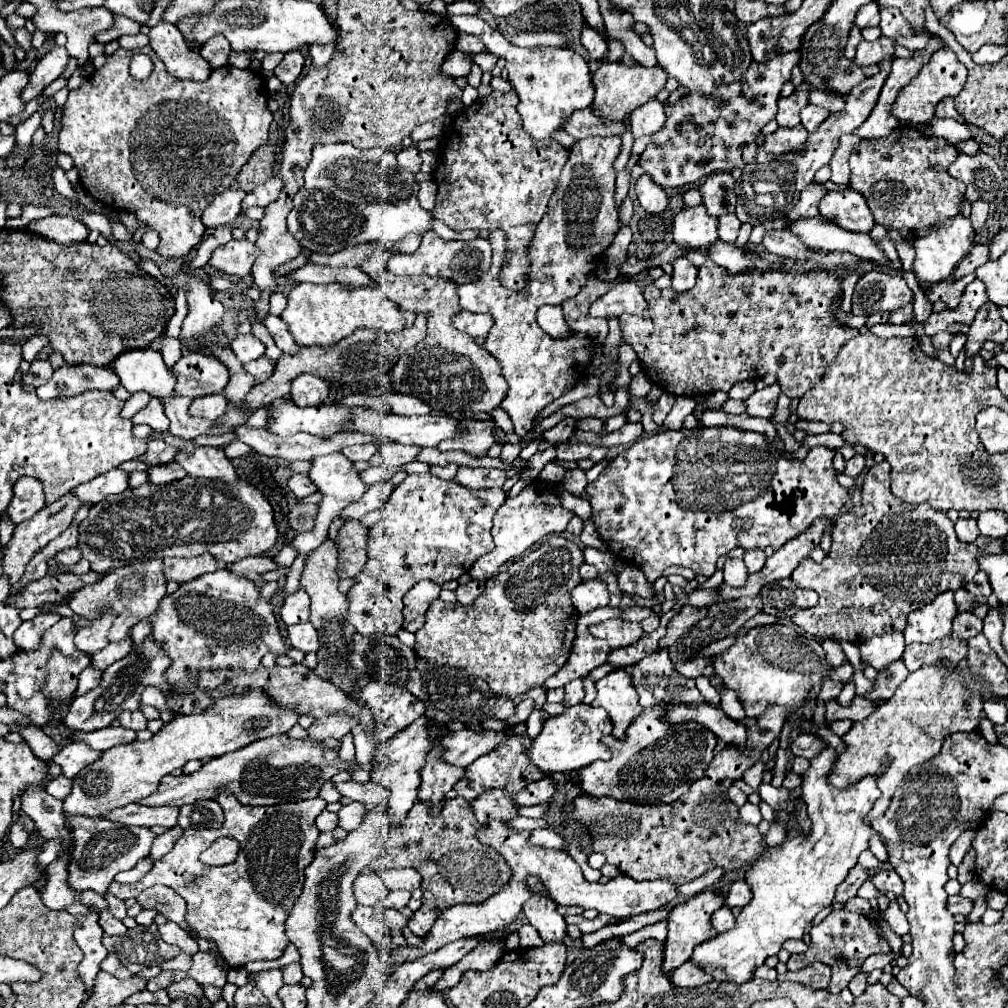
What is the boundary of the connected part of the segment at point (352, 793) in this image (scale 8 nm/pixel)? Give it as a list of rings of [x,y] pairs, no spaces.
[[[349,779],[345,783],[337,783],[335,787],[337,787],[337,791],[343,797],[349,797],[351,801],[359,801],[359,803],[363,803],[369,809],[377,807],[379,803],[385,803],[387,797],[389,797],[389,791],[383,785],[373,783],[373,781],[369,781],[369,783],[355,783],[355,781]]]

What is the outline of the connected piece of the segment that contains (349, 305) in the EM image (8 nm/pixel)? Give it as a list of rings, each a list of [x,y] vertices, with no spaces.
[[[299,283],[289,293],[289,305],[281,313],[281,319],[289,325],[289,331],[299,347],[331,347],[343,337],[361,327],[373,327],[381,333],[395,333],[405,327],[405,319],[395,303],[379,287],[347,289],[339,283],[313,287],[315,283]]]

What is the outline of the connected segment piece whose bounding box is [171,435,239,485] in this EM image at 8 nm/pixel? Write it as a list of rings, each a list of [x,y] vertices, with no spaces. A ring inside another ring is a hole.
[[[171,435],[171,445],[179,447],[179,453],[175,455],[175,461],[191,475],[211,481],[223,481],[227,485],[235,485],[239,481],[235,467],[223,453],[223,449],[217,447],[197,447],[191,441],[183,441],[179,437]]]

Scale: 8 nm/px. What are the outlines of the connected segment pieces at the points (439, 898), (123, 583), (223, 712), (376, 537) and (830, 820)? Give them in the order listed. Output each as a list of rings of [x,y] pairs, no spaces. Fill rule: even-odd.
[[[463,797],[447,799],[443,811],[435,817],[427,803],[417,801],[407,819],[387,841],[387,851],[377,859],[381,869],[411,867],[421,873],[423,883],[423,905],[413,913],[407,927],[413,935],[425,937],[431,931],[431,925],[441,915],[443,909],[457,903],[481,903],[495,895],[511,877],[511,869],[505,859],[491,847],[475,839],[477,831],[483,829],[471,815],[471,809]]]
[[[147,559],[143,563],[119,567],[111,573],[107,573],[101,581],[71,593],[69,595],[69,607],[73,609],[75,615],[79,615],[83,619],[95,619],[95,617],[103,615],[99,611],[99,607],[109,603],[111,605],[109,613],[117,613],[117,619],[109,631],[109,641],[119,641],[125,637],[125,633],[135,623],[139,623],[143,617],[151,615],[157,609],[161,597],[165,595],[165,585],[167,585],[167,579],[163,575],[163,559]]]
[[[263,691],[219,699],[213,707],[199,715],[177,715],[149,741],[133,741],[111,747],[101,755],[101,759],[79,771],[79,775],[73,779],[71,793],[63,801],[63,811],[69,815],[103,819],[103,813],[107,811],[149,797],[157,789],[161,777],[169,775],[177,767],[183,767],[187,761],[209,761],[247,747],[249,743],[263,737],[287,733],[297,723],[297,719],[299,715],[295,711],[277,707],[267,695],[263,695]],[[213,739],[219,741],[215,743]]]
[[[431,473],[407,475],[391,493],[383,505],[383,519],[369,529],[367,537],[367,563],[357,575],[357,583],[349,589],[349,611],[347,621],[361,635],[397,635],[403,629],[403,595],[421,579],[443,585],[457,580],[471,569],[475,559],[489,553],[495,545],[491,539],[491,523],[497,509],[505,503],[501,487],[493,489],[469,489],[459,485],[455,479],[439,479]]]
[[[811,721],[803,723],[801,731],[815,731],[827,743],[823,755],[811,759],[811,767],[803,773],[801,799],[807,805],[811,833],[801,837],[791,831],[781,847],[769,847],[769,851],[755,861],[751,871],[745,875],[745,881],[751,885],[753,899],[741,909],[735,927],[695,947],[691,963],[707,971],[715,981],[745,983],[767,957],[781,951],[787,939],[801,939],[813,917],[833,903],[835,887],[847,877],[849,869],[855,867],[859,853],[867,849],[871,827],[867,827],[863,819],[873,807],[873,801],[881,795],[875,785],[875,777],[861,779],[849,789],[831,787],[827,777],[831,763],[843,751],[843,739],[833,735],[827,725],[815,725]]]

